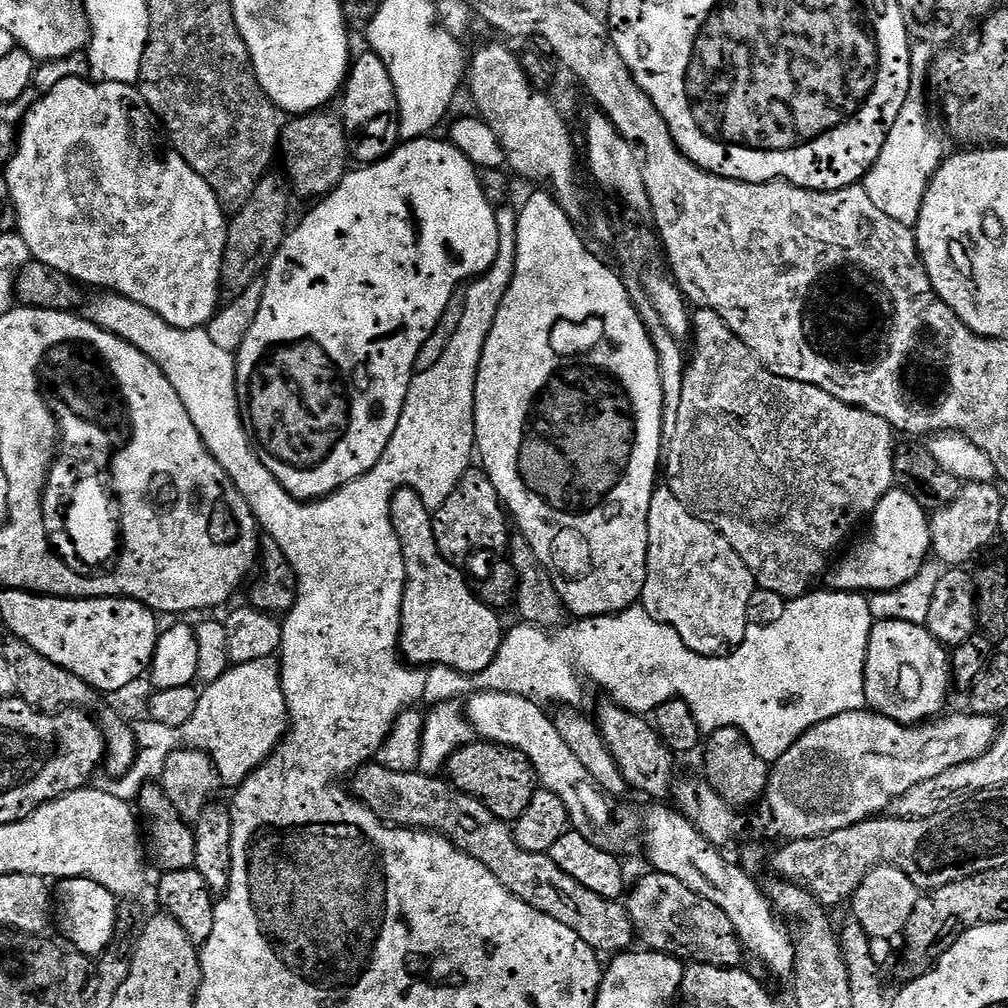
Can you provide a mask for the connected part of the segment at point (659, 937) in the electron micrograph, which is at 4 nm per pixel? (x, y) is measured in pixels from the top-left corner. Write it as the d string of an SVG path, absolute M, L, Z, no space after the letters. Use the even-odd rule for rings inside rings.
M655 870L649 871L649 873L649 876L644 876L637 882L632 897L630 897L630 892L626 900L626 907L632 913L632 920L639 939L641 941L644 939L648 943L645 945L649 949L667 952L668 955L675 956L681 962L709 964L719 968L739 968L745 963L743 961L744 956L746 957L744 941L737 934L734 922L730 920L726 910L714 906L714 902L710 902L710 898L690 890L690 886L686 886L686 882L680 882L678 878L674 878L670 874Z

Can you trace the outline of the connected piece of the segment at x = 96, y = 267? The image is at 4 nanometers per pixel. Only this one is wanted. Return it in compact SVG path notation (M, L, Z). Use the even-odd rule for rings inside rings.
M68 76L60 80L48 93L41 95L39 100L25 114L18 128L18 145L16 153L6 165L8 189L12 195L10 201L18 221L18 234L26 243L28 251L39 263L50 266L81 286L96 288L92 290L107 290L118 296L125 296L158 314L172 326L184 330L204 328L212 321L221 307L222 273L224 271L224 252L228 249L228 225L230 223L227 211L217 197L216 191L184 160L168 160L168 164L156 164L156 160L148 160L140 148L132 148L132 132L128 132L128 108L133 108L134 97L130 84L119 84L109 80L97 82L95 79L83 80L80 76Z

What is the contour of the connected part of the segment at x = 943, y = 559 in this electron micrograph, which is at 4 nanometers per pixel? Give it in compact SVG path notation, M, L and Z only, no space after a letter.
M991 482L967 483L954 498L954 502L943 505L941 512L932 512L932 552L944 566L964 566L982 548L986 547L1000 531L1000 518L1006 498Z

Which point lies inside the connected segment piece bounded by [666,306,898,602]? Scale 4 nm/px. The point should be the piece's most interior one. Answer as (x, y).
(789, 470)

